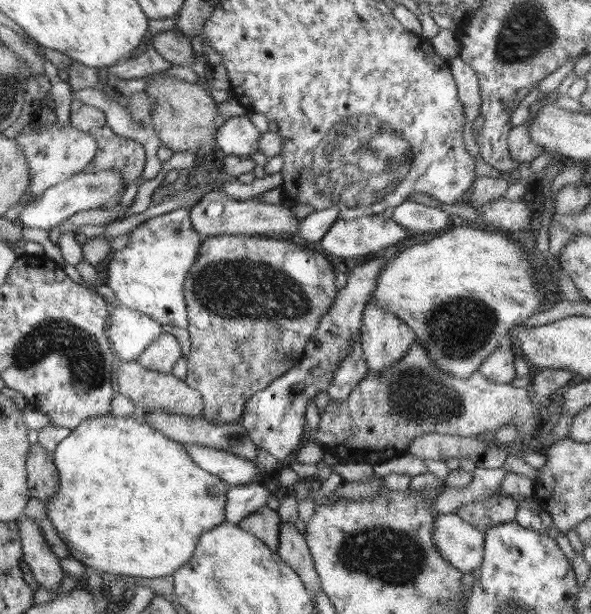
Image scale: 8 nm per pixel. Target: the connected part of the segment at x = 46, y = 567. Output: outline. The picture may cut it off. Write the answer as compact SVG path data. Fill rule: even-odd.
M23 519L17 522L17 525L23 549L23 561L29 565L33 578L39 586L45 587L54 595L64 579L64 572L57 561L58 557L51 550L37 522Z

